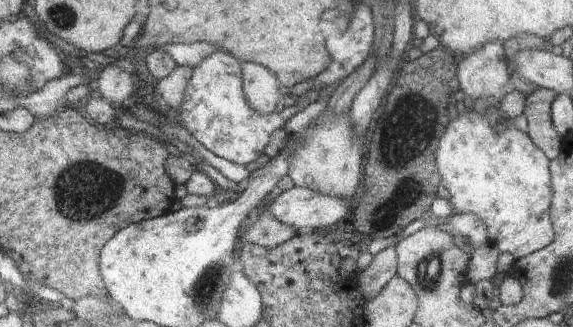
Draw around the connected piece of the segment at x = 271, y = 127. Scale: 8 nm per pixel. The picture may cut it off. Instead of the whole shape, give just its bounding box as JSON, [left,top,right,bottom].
[178,52,300,165]

